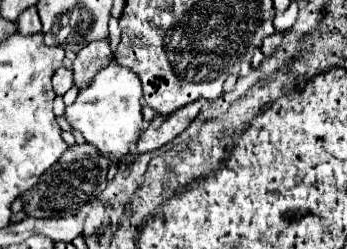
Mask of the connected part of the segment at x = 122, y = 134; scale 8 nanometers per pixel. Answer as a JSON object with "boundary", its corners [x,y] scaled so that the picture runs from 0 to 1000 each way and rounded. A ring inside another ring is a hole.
{"boundary":[[[320,68],[311,108],[326,209],[323,249],[317,249],[317,265],[288,281],[242,361],[231,361],[213,418],[190,426],[184,474],[213,522],[225,522],[242,546],[242,562],[254,578],[282,594],[288,627],[300,627],[317,659],[346,667],[346,659],[363,651],[363,627],[375,618],[375,586],[398,570],[398,554],[409,538],[409,514],[415,514],[409,337],[403,337],[398,305],[386,305],[386,289],[334,257],[334,185],[346,169],[340,76]]]}

